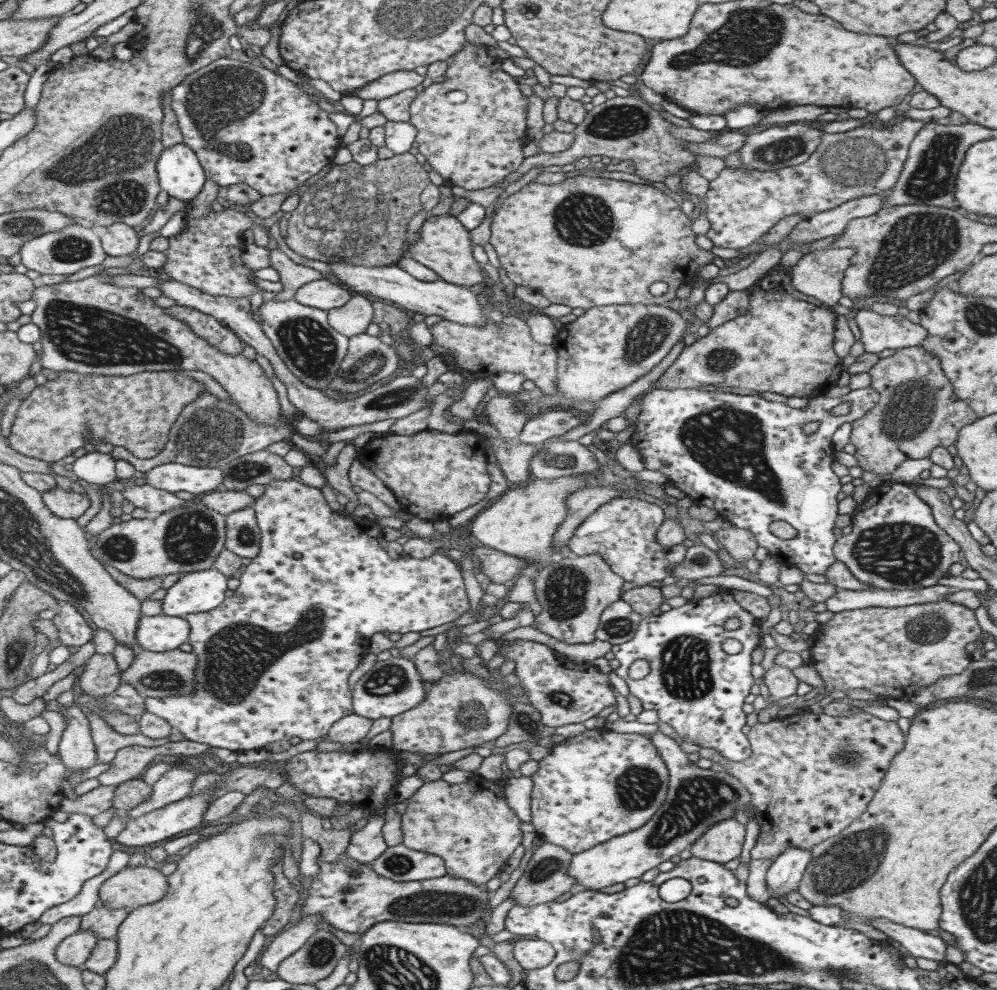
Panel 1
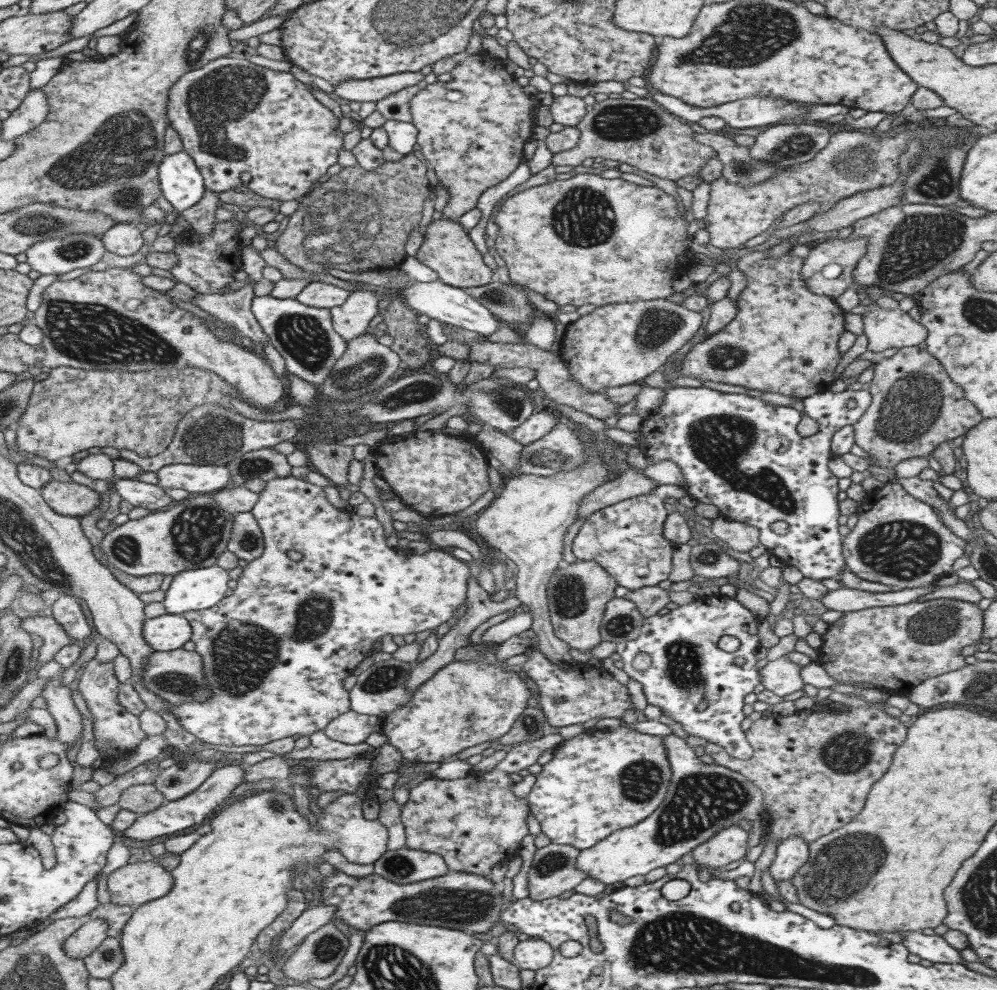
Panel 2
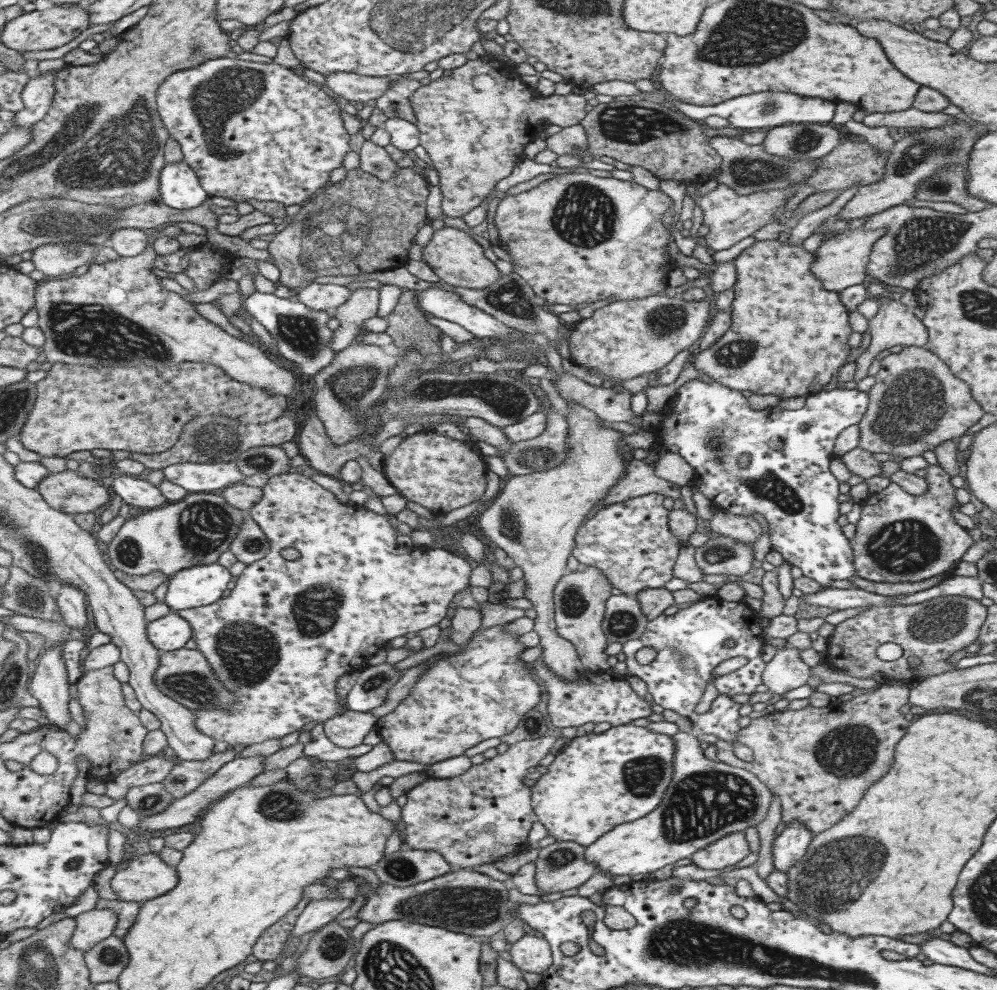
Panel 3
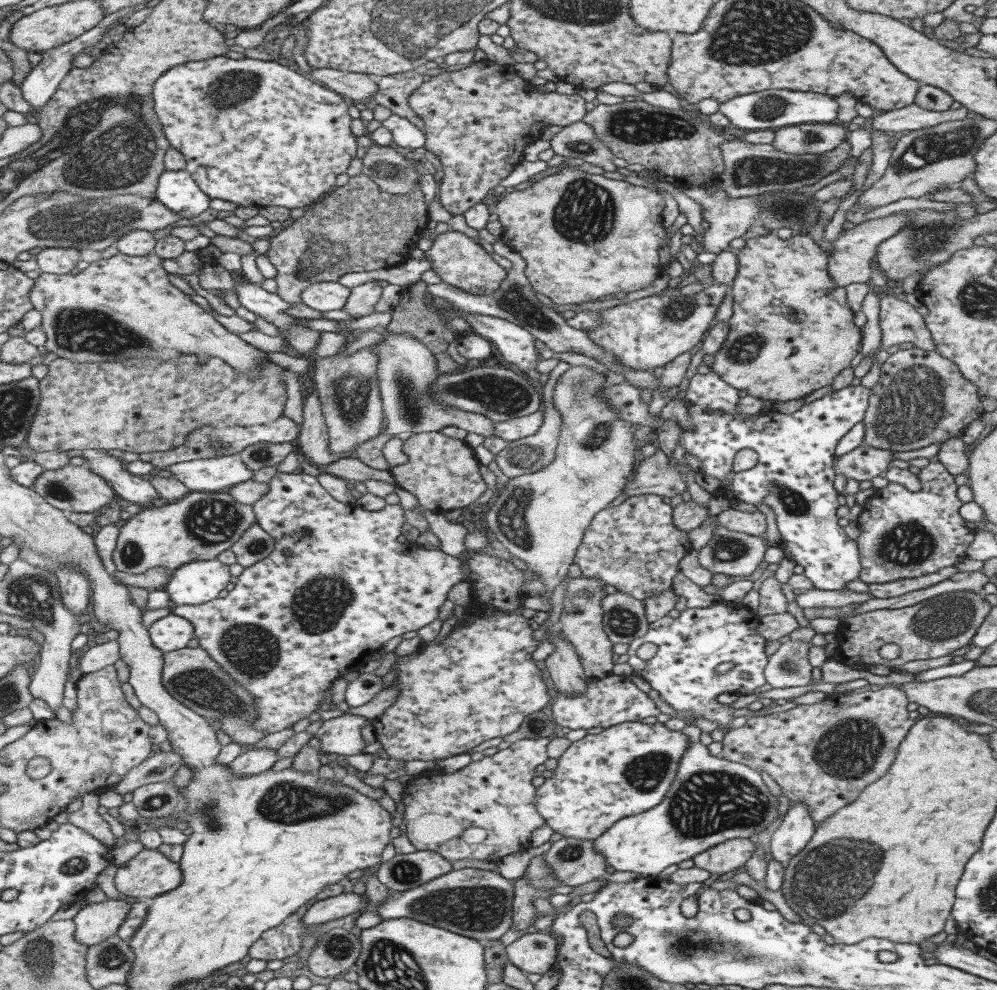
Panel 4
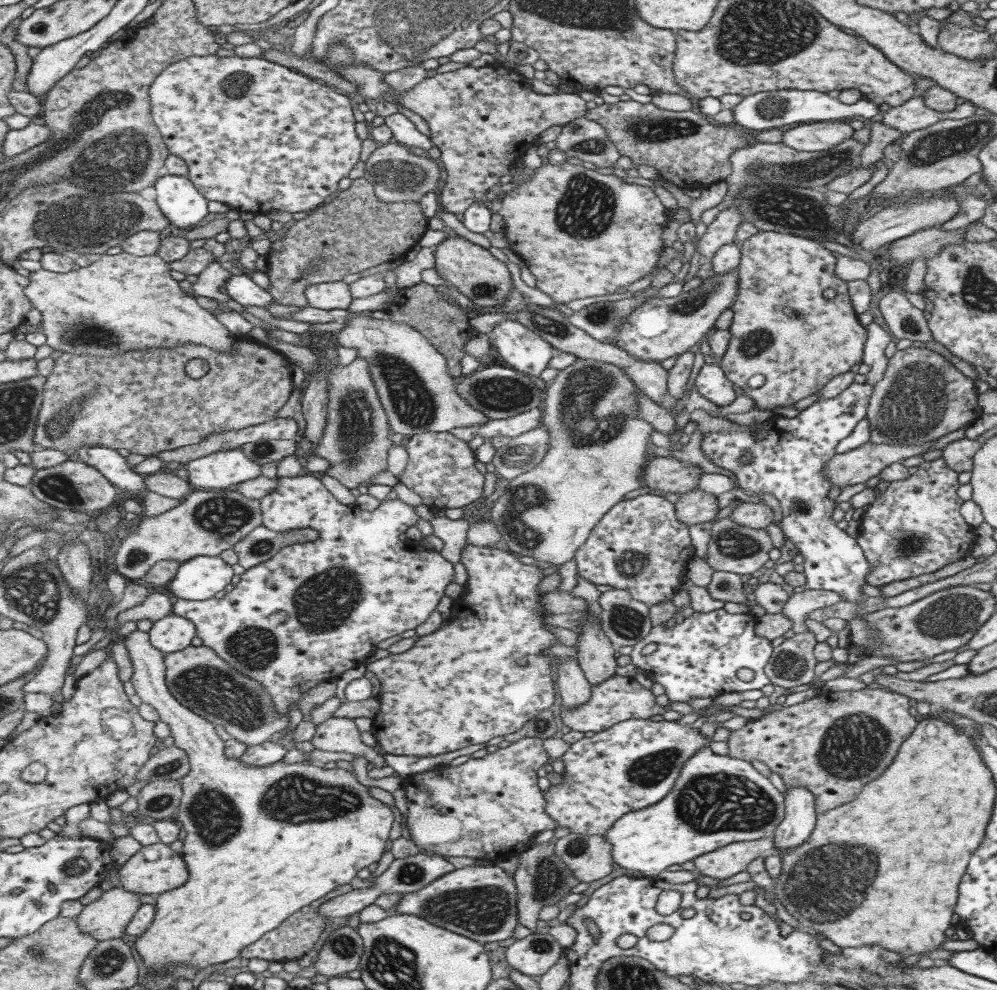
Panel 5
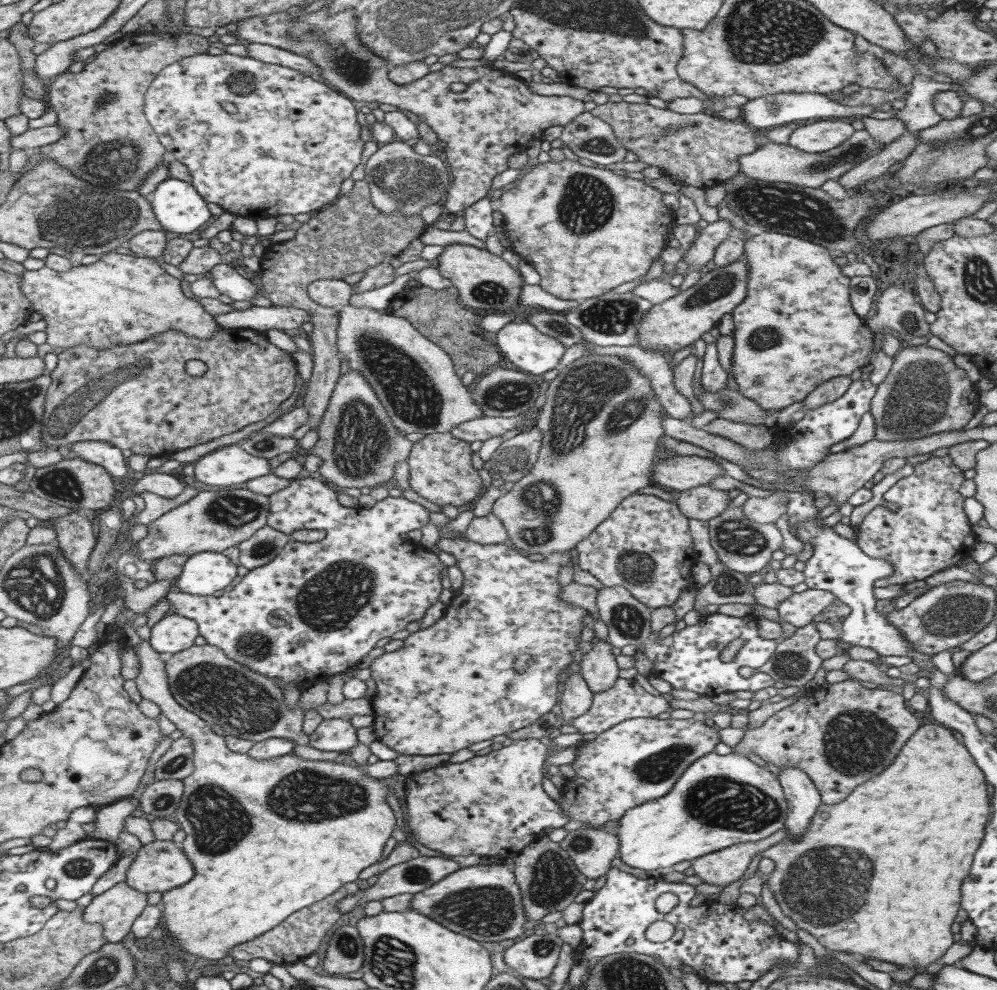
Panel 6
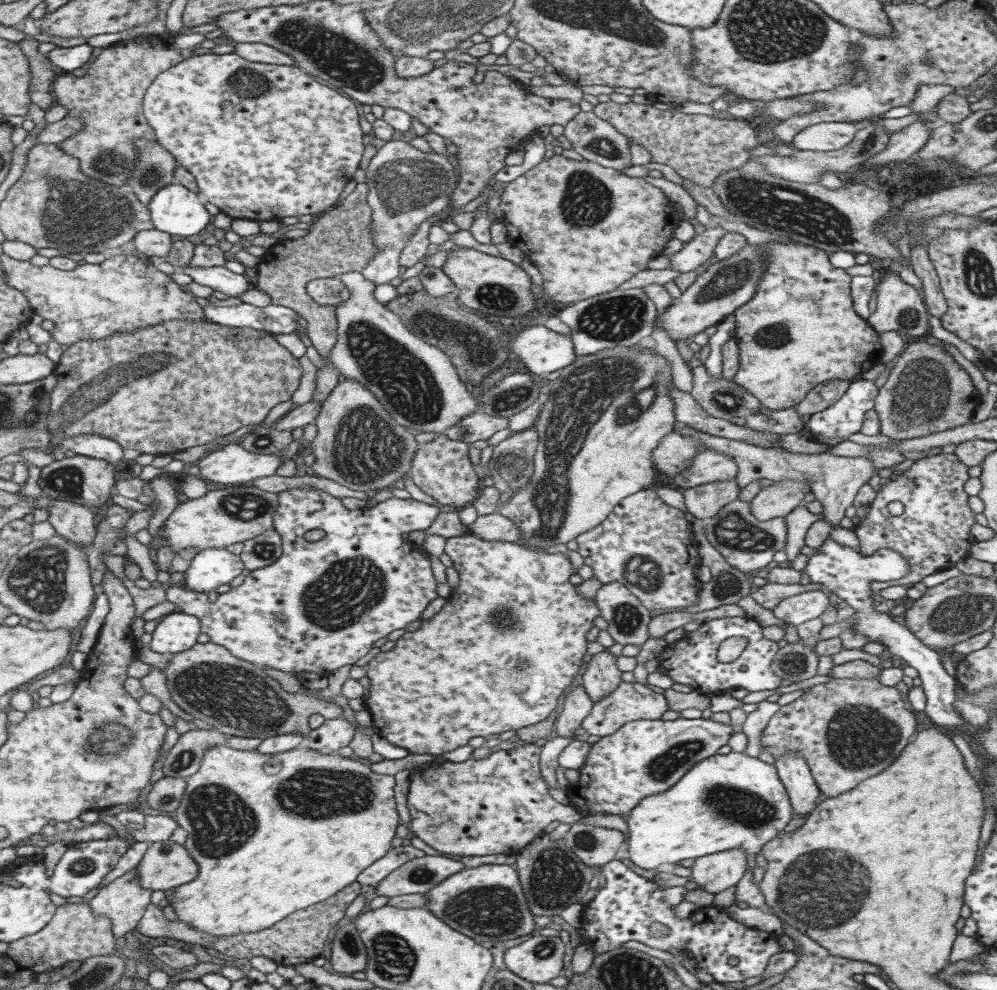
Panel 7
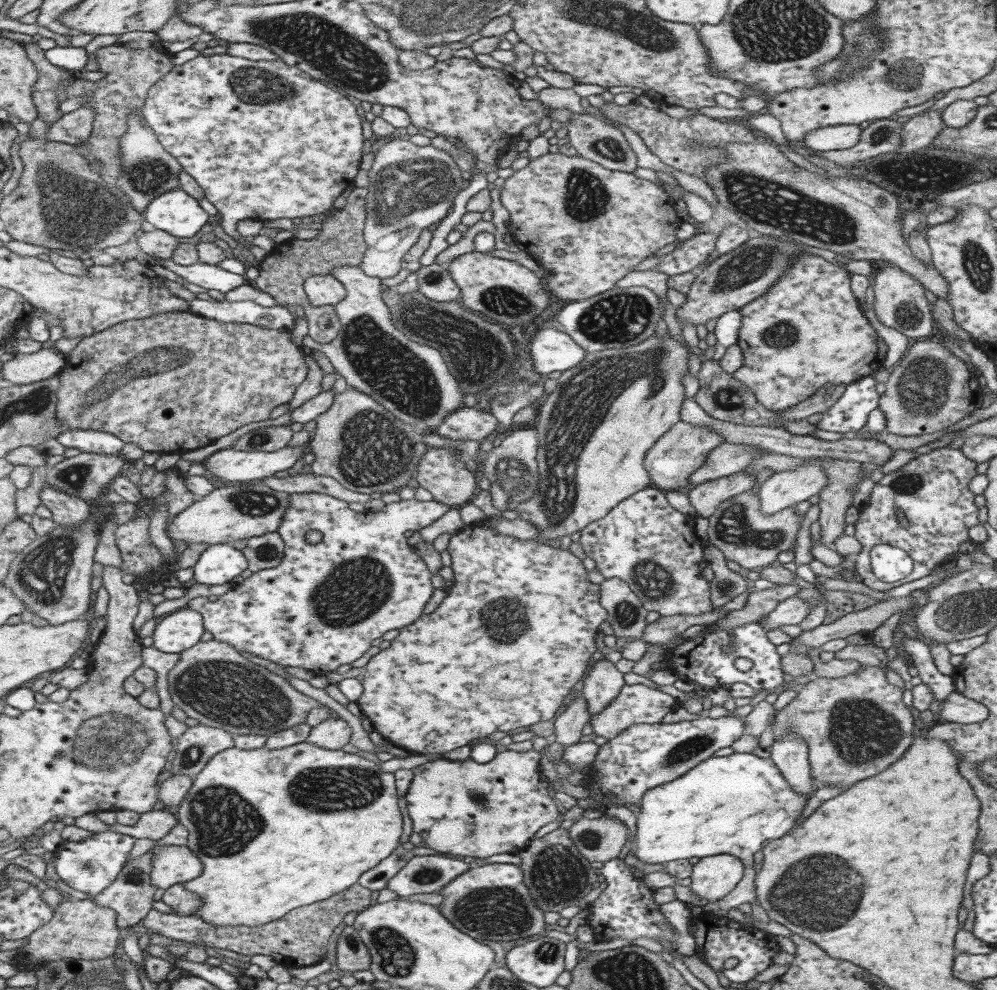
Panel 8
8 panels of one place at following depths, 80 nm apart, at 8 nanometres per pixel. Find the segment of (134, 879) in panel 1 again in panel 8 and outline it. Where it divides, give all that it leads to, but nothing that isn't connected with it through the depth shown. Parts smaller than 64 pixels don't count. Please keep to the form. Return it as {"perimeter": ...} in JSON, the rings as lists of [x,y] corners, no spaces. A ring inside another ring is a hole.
{"perimeter":[[[185,845],[153,847],[150,863],[149,884],[163,889],[197,879],[202,869],[201,861]]]}

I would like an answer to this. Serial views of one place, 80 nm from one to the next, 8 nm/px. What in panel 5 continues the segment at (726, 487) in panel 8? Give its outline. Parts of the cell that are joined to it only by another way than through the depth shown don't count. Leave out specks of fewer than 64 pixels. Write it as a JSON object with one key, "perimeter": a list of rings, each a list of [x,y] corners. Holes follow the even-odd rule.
{"perimeter":[[[697,488],[680,493],[674,510],[677,521],[687,526],[709,522],[719,512],[715,495],[705,494]]]}

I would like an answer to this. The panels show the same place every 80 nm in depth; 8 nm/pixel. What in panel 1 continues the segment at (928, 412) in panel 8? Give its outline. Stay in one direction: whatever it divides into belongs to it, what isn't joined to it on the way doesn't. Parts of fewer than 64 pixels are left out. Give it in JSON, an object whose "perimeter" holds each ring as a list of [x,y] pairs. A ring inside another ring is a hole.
{"perimeter":[[[921,345],[896,349],[891,356],[880,358],[868,373],[870,387],[877,392],[879,400],[867,414],[850,423],[849,435],[849,443],[855,448],[856,466],[862,471],[890,475],[905,460],[928,458],[933,448],[954,444],[959,429],[978,417],[966,402],[955,396],[951,383],[943,374],[939,359]]]}

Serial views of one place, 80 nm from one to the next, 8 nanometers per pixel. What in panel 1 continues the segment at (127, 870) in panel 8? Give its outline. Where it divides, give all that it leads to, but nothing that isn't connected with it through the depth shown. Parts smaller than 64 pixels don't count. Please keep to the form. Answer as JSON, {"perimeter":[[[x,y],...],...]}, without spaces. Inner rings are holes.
{"perimeter":[[[77,930],[71,936],[63,938],[54,948],[54,957],[67,966],[82,967],[91,949],[97,942],[90,930]]]}

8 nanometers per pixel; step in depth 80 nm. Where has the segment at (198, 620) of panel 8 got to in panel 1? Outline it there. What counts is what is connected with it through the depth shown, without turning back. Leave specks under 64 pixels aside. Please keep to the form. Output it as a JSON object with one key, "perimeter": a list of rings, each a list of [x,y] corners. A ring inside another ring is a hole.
{"perimeter":[[[179,616],[139,617],[134,639],[137,645],[150,652],[167,652],[188,642],[188,622]]]}

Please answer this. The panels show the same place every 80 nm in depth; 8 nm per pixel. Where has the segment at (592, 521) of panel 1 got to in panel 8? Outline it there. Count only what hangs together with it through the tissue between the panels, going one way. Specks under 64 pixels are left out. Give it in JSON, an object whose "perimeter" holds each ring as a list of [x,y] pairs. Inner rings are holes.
{"perimeter":[[[657,488],[639,489],[631,496],[618,502],[603,518],[587,524],[579,531],[579,546],[585,557],[595,563],[603,579],[620,579],[641,601],[648,612],[658,612],[660,616],[698,615],[713,609],[709,602],[709,581],[703,579],[703,568],[707,562],[703,559],[704,543],[692,533],[694,516],[673,510],[665,501],[663,493]]]}

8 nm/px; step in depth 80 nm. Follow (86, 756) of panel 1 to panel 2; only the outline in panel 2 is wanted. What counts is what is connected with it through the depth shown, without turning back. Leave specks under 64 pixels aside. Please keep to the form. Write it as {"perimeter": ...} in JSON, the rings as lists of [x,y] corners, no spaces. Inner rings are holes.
{"perimeter":[[[52,659],[37,667],[32,677],[46,682],[40,696],[47,702],[46,710],[57,726],[56,739],[71,752],[75,748],[75,740],[81,740],[83,724],[81,715],[71,700],[69,688],[60,683],[63,670],[64,668]]]}

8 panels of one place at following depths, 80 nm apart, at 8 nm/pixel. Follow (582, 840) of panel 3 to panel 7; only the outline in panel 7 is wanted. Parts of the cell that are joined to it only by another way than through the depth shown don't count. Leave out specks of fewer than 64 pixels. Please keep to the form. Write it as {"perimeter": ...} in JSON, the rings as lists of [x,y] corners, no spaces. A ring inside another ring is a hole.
{"perimeter":[[[679,717],[674,720],[634,720],[622,724],[610,735],[599,737],[597,742],[590,744],[588,755],[578,768],[579,777],[576,783],[567,786],[566,795],[570,806],[583,815],[617,814],[625,816],[645,796],[663,793],[675,784],[687,770],[696,762],[714,755],[715,751],[724,744],[735,728],[711,719],[685,719]]]}

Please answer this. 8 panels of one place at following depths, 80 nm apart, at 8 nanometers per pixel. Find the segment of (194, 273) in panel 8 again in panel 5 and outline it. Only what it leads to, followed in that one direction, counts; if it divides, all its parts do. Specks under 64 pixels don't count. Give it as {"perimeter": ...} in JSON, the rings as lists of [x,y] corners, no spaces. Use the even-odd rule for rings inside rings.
{"perimeter":[[[231,275],[226,280],[224,290],[237,304],[241,306],[259,306],[265,309],[267,304],[274,302],[270,292],[261,289],[245,275]]]}

